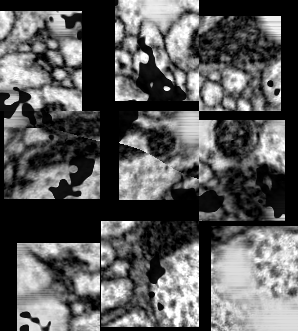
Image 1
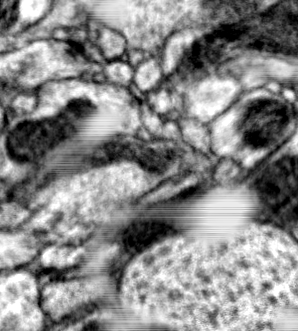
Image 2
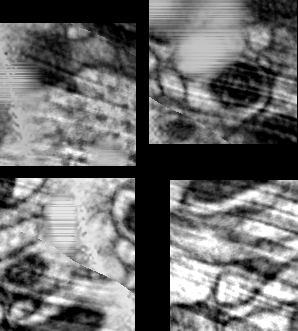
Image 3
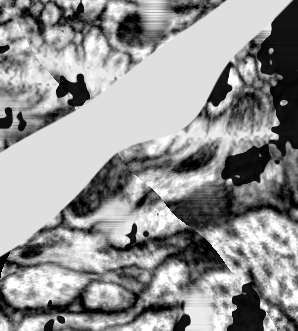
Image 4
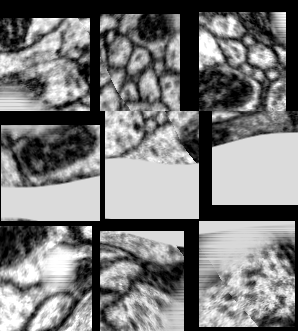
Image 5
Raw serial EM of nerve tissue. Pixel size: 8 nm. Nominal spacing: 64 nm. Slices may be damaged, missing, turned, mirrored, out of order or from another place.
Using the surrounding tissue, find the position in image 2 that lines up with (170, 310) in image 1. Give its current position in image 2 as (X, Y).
(138, 307)

